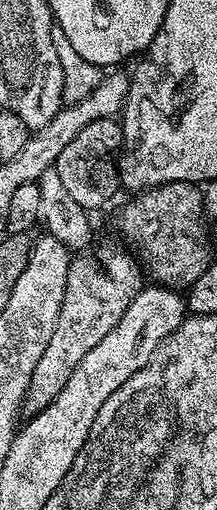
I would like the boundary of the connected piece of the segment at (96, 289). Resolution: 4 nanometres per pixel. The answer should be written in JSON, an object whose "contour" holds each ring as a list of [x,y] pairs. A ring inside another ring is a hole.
{"contour":[[[105,248],[99,256],[105,264],[107,276],[91,276],[83,264],[72,263],[67,270],[67,285],[63,295],[63,305],[57,318],[55,332],[49,337],[49,346],[45,354],[37,358],[37,366],[29,378],[27,393],[23,399],[22,411],[34,414],[45,410],[65,390],[65,382],[73,378],[73,370],[81,366],[81,358],[117,326],[128,302],[135,297],[141,287],[141,268],[136,257],[130,251],[119,248]],[[120,248],[120,249],[119,249]],[[122,250],[124,252],[122,252]]]}

